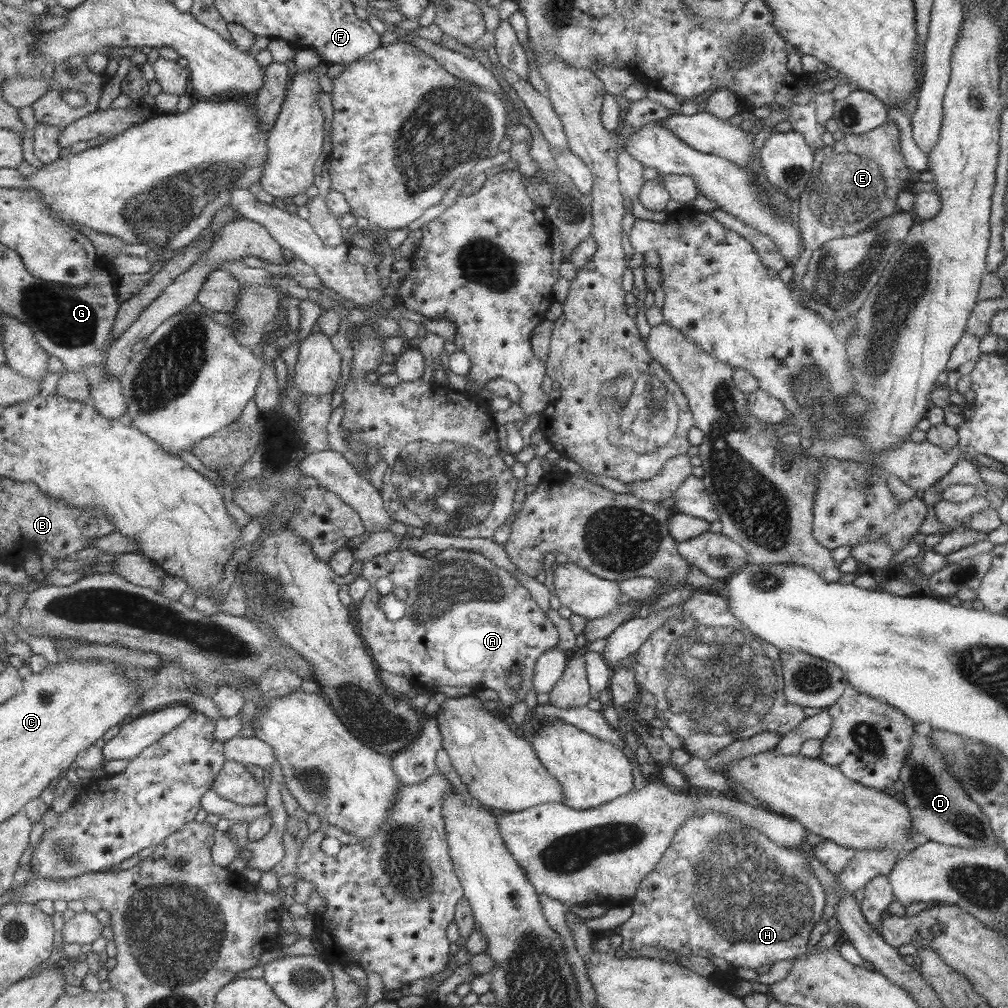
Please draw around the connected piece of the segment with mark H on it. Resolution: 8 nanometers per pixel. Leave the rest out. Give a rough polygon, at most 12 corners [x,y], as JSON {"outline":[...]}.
{"outline":[[703,811],[628,902],[620,948],[759,968],[807,953],[801,853]]}

